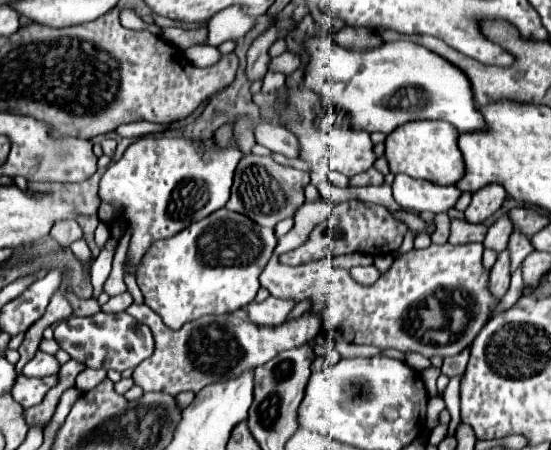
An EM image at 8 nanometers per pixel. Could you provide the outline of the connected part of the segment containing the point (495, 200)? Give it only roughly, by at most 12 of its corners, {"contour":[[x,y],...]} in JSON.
{"contour":[[500,185],[472,193],[464,215],[482,223],[496,213],[506,199]]}

